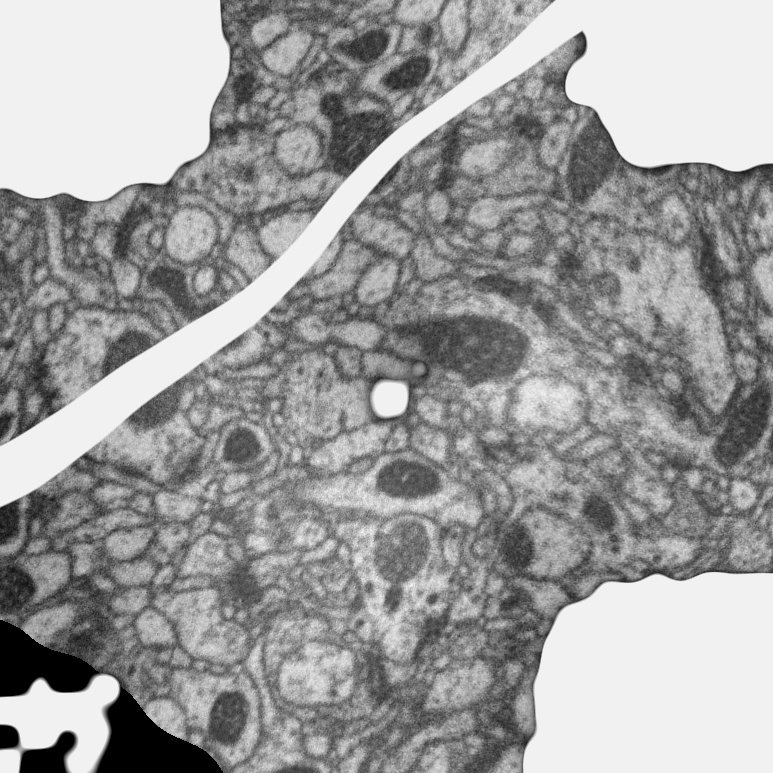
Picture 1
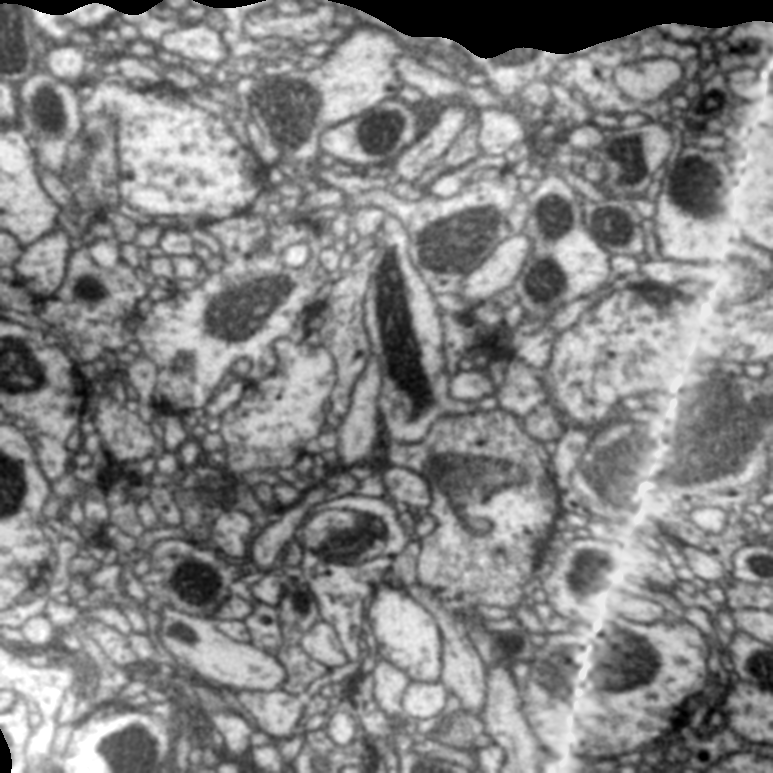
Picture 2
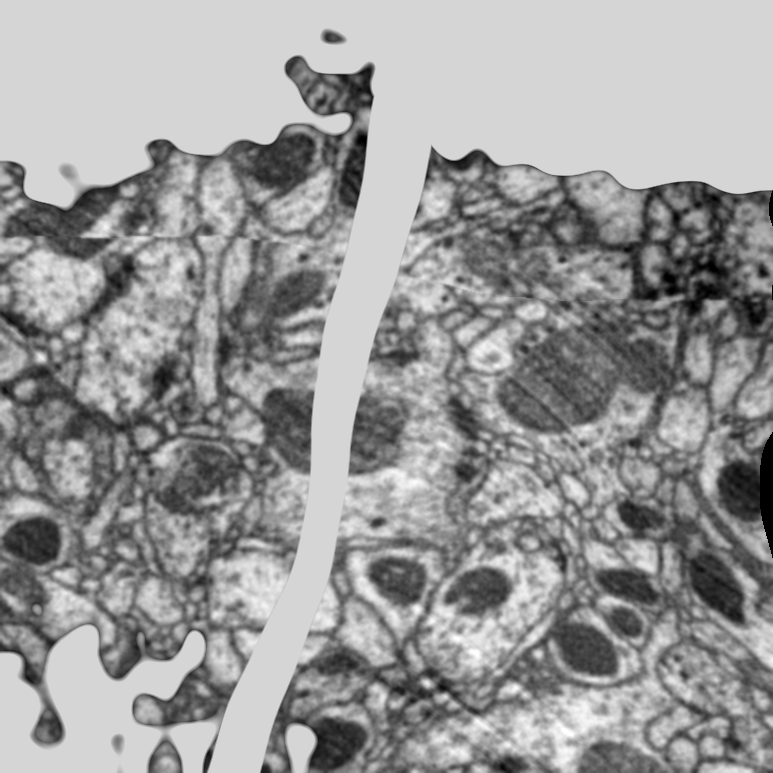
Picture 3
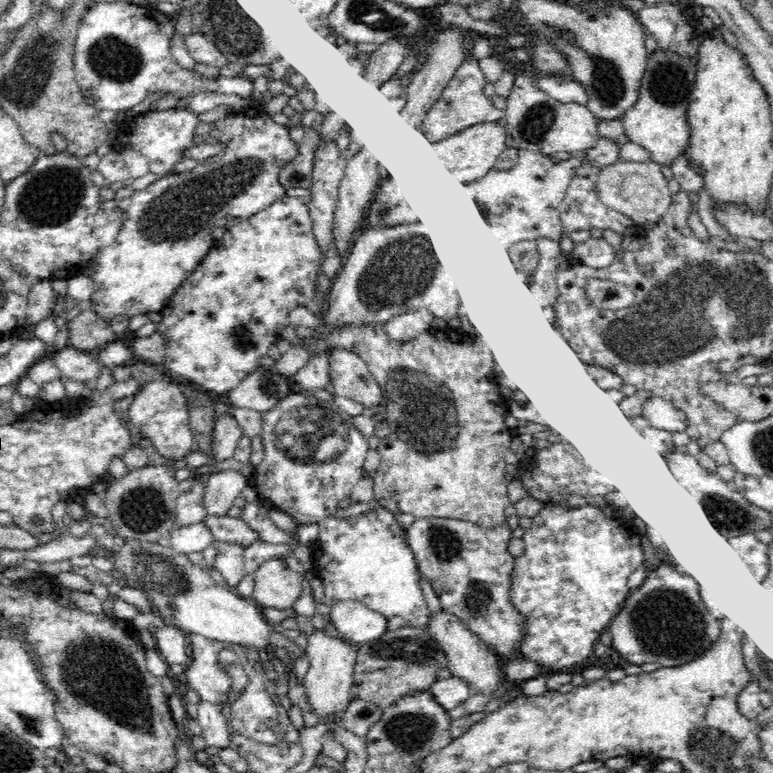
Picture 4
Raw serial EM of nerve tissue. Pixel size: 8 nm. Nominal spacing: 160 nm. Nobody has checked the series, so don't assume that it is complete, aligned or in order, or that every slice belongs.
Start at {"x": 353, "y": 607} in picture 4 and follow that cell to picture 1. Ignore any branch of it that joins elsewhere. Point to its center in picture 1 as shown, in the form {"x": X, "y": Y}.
{"x": 189, "y": 235}

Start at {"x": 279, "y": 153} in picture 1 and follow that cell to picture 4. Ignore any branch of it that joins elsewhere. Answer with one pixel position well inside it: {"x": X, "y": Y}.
{"x": 275, "y": 587}

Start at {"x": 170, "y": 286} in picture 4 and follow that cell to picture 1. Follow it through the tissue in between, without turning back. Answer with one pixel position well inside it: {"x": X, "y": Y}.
{"x": 669, "y": 303}

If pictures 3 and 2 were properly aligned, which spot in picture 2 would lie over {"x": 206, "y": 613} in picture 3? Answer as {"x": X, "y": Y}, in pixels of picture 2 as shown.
{"x": 369, "y": 665}

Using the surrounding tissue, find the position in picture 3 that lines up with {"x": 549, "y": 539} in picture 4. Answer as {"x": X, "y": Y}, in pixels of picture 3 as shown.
{"x": 495, "y": 555}

